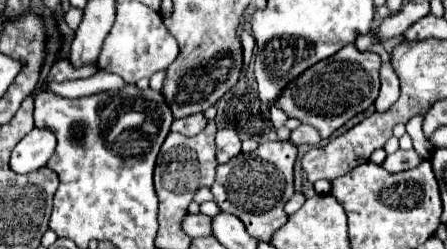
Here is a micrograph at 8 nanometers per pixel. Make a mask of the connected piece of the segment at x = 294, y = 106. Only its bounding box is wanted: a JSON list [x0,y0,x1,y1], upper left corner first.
[273,43,381,139]

